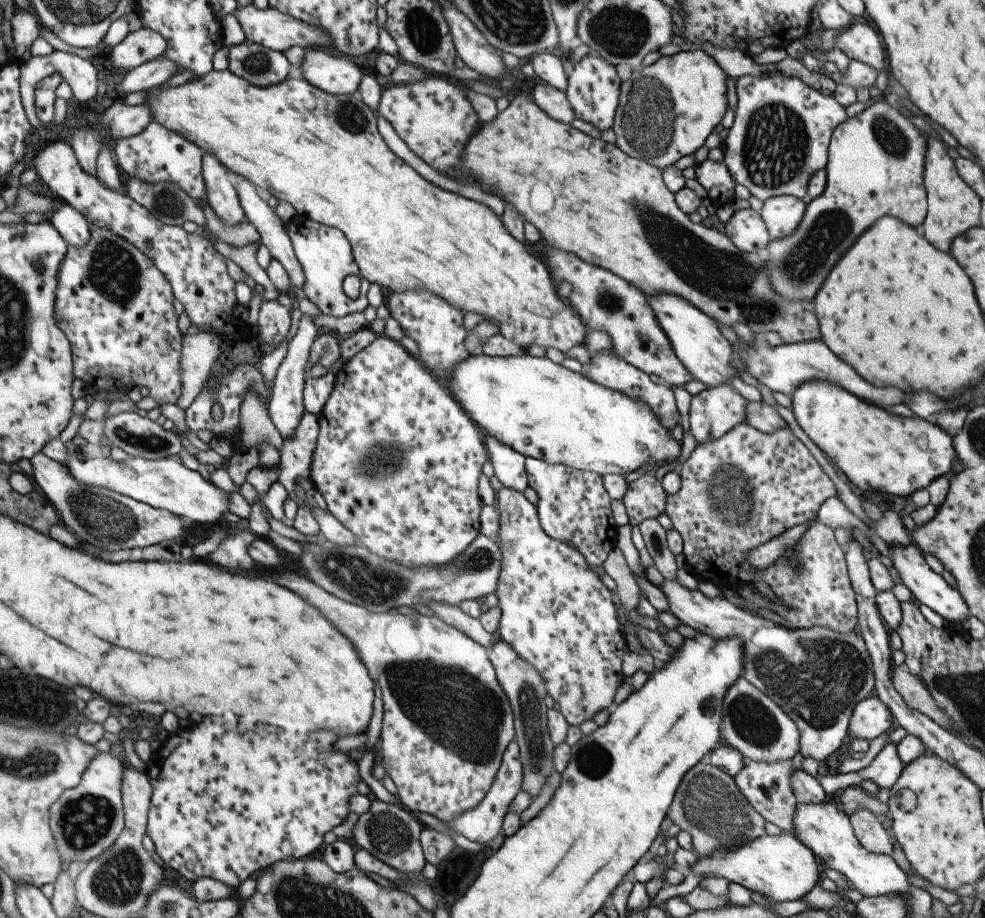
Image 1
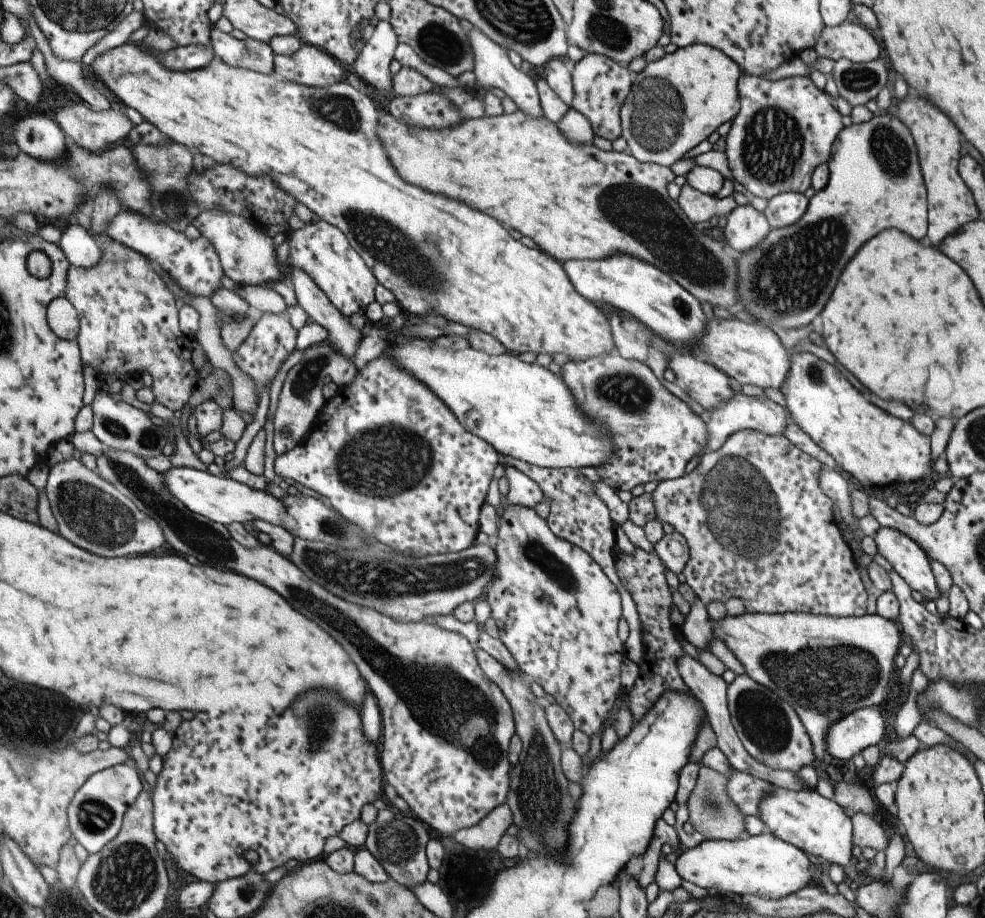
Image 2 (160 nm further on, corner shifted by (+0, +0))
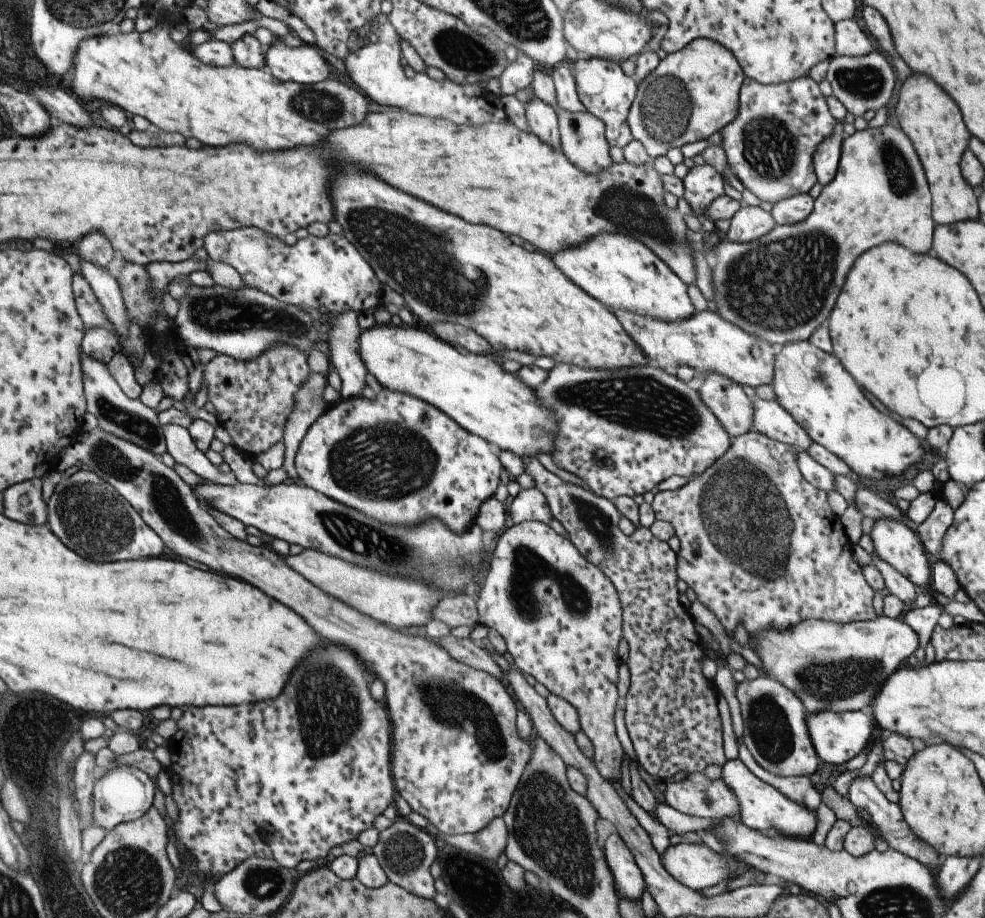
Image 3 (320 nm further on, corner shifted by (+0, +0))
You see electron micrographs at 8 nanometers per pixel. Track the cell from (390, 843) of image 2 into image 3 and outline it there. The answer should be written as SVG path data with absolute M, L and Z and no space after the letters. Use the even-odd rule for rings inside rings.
M397 818L389 828L378 832L378 841L369 850L377 858L386 879L420 899L435 896L430 866L436 860L436 848L429 835L429 829L416 827L407 818Z

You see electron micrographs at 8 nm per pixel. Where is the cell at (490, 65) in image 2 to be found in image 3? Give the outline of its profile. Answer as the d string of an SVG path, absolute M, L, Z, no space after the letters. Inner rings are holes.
M535 96L533 100L523 104L523 106L530 132L553 150L560 150L560 136L555 108L546 105Z

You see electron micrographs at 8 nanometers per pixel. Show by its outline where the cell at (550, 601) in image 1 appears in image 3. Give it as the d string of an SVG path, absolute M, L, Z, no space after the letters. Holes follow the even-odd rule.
M523 521L503 529L497 537L490 553L487 576L483 578L481 588L472 593L478 624L500 634L515 668L533 676L550 693L576 708L580 731L593 746L592 763L597 772L610 783L619 781L619 766L624 752L615 735L613 712L618 696L616 648L622 635L622 612L615 589L602 572L575 550L568 538L555 533L549 525Z

